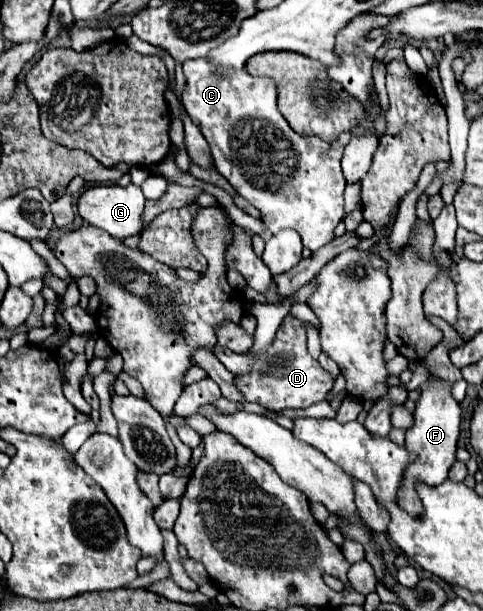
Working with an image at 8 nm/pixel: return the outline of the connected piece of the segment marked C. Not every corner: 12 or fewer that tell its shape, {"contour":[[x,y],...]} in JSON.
{"contour":[[187,61],[215,169],[311,251],[343,217],[343,145],[297,135],[275,81]]}

